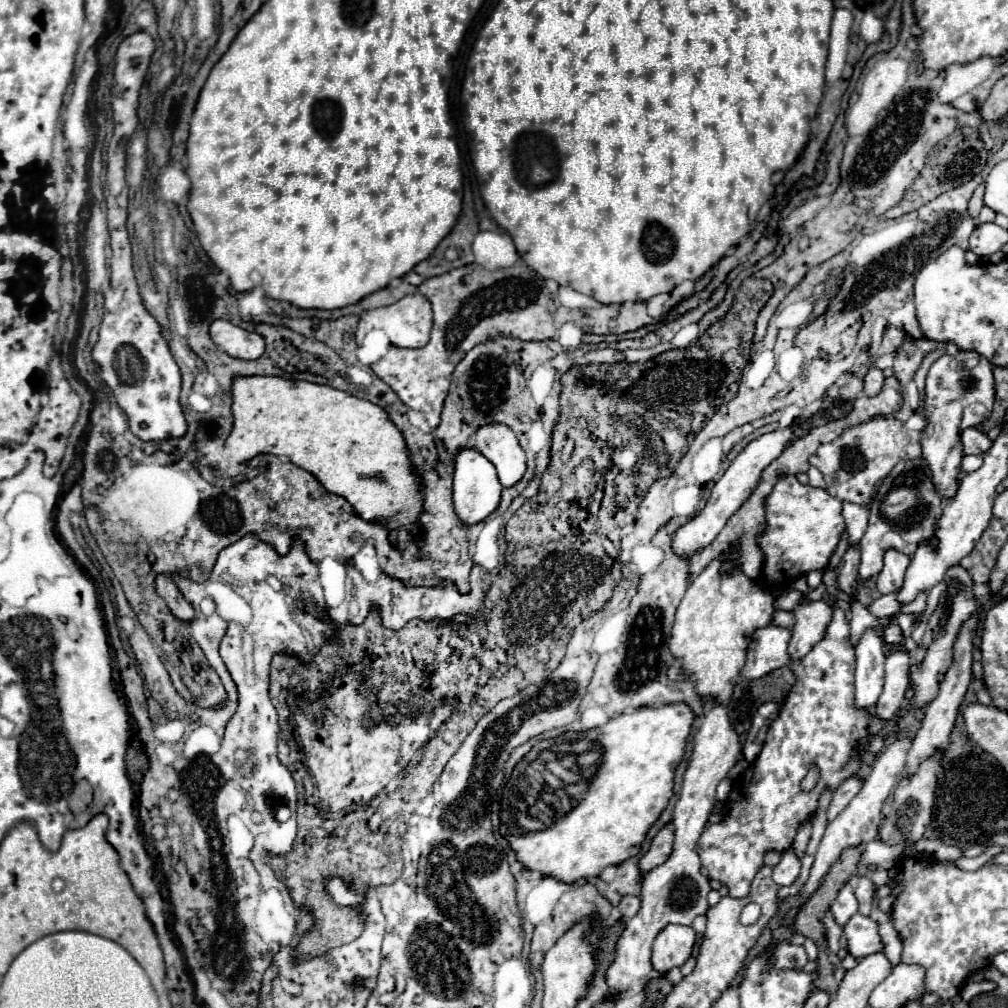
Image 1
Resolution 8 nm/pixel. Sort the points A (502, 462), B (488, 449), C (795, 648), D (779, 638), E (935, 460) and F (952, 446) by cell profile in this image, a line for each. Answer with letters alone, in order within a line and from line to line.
A B
C
D
E F

